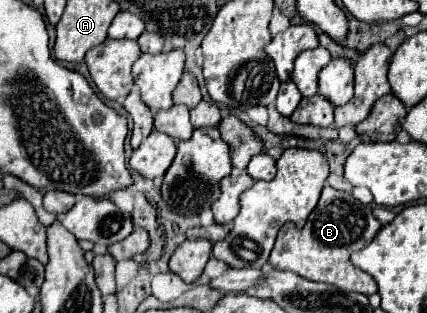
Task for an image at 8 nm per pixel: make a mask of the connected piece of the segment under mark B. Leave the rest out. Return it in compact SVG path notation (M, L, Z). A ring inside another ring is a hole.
M324 186L318 206L308 216L304 228L296 228L294 224L284 224L278 232L274 250L268 258L270 268L276 270L290 270L298 276L312 280L312 282L330 282L348 292L360 294L376 294L378 286L372 276L354 268L350 264L350 254L354 250L364 248L372 242L376 232L380 230L380 222L374 218L370 206L360 204L346 192L334 190L332 186Z

